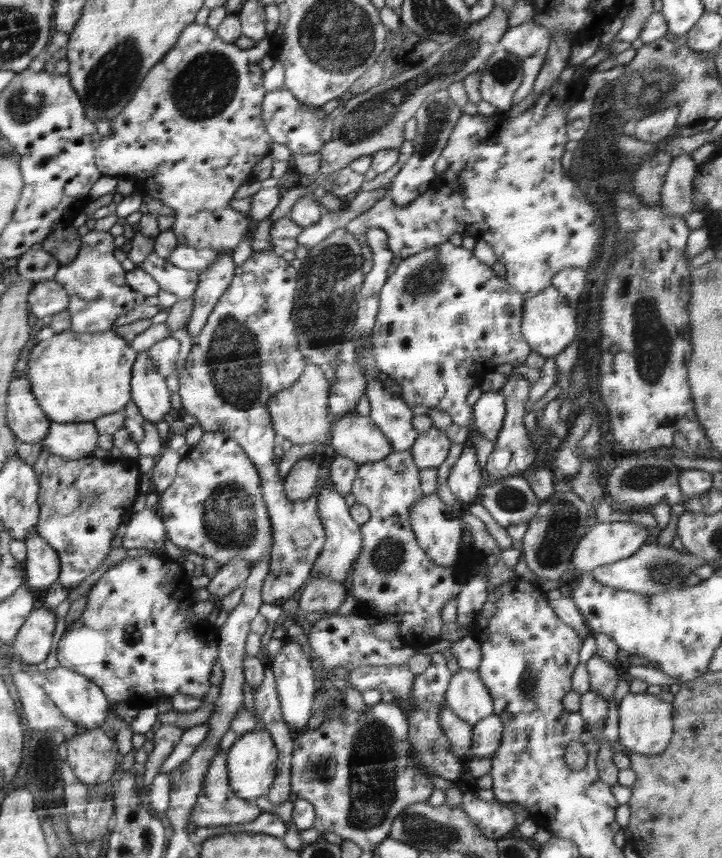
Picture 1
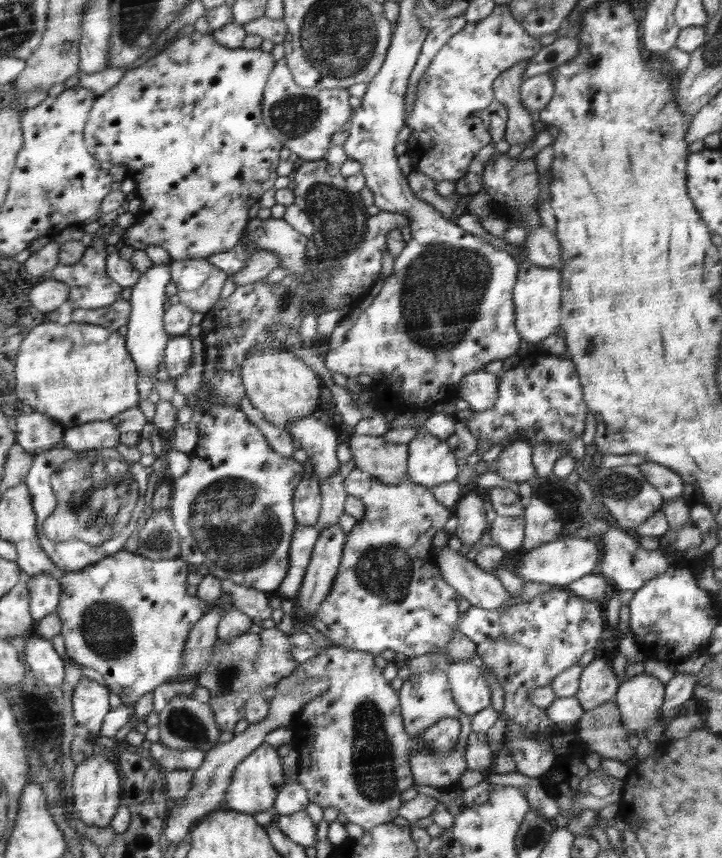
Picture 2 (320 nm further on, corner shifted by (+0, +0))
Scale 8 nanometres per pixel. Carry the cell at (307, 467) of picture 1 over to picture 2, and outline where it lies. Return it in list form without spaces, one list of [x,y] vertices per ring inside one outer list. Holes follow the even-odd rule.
[[[316,479],[300,481],[294,496],[294,513],[298,524],[317,526],[321,512],[322,490],[320,482]]]

